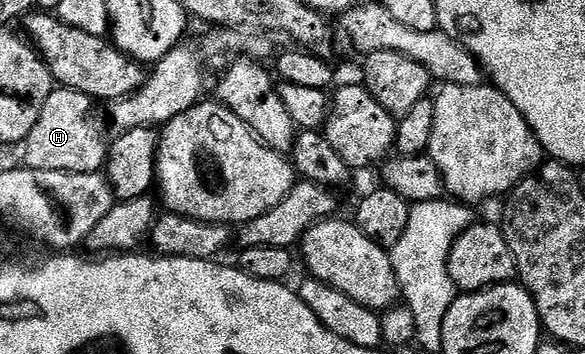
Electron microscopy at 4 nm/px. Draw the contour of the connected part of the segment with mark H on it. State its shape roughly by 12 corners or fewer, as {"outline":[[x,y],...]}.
{"outline":[[57,86],[30,137],[32,171],[97,174],[109,144],[86,93]]}

